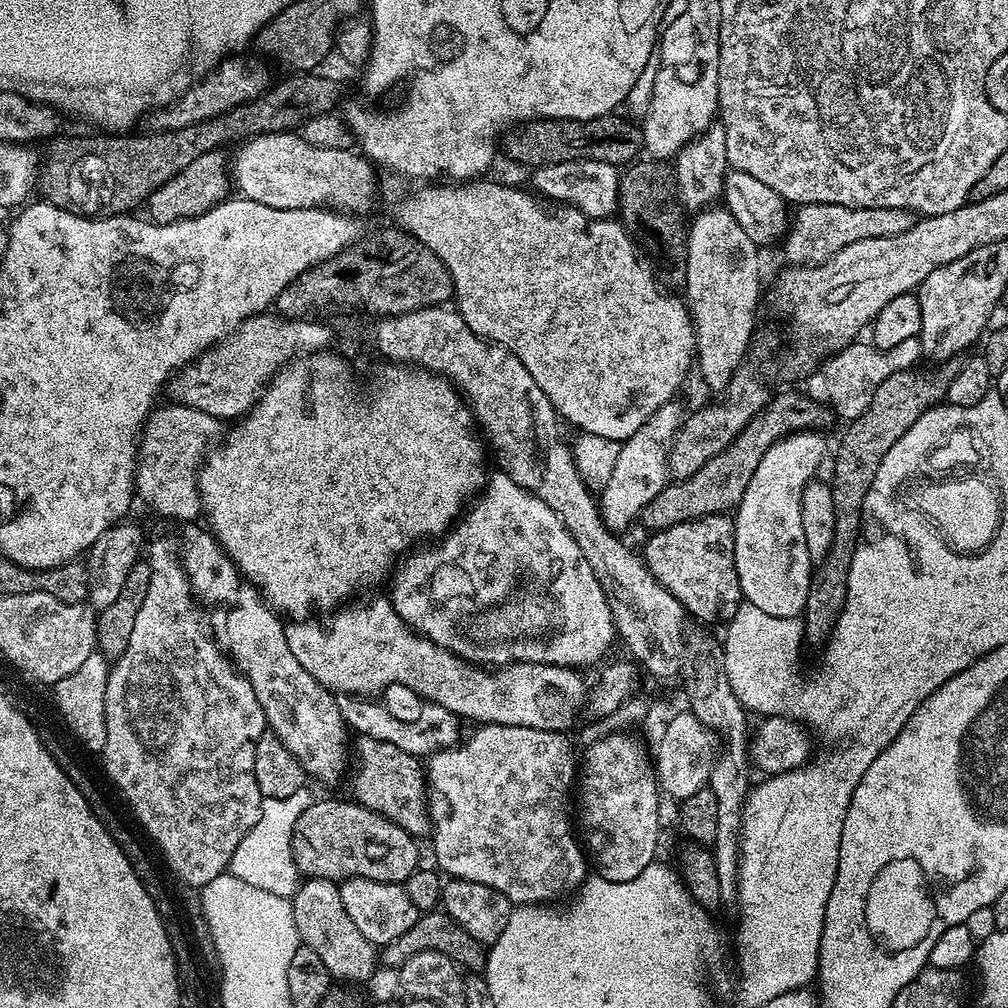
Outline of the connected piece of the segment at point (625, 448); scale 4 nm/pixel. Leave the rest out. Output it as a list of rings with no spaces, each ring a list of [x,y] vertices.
[[[671,400],[664,403],[631,438],[621,443],[612,474],[603,488],[599,489],[600,517],[604,519],[604,525],[617,534],[623,533],[623,528],[630,527],[635,520],[637,523],[644,507],[669,483],[668,448],[683,425],[686,414],[677,402]]]

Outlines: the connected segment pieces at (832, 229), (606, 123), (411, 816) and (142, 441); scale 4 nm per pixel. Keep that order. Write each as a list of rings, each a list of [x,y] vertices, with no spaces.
[[[801,204],[795,209],[787,231],[782,236],[784,256],[792,266],[807,266],[826,262],[844,246],[862,242],[862,238],[890,238],[910,230],[913,213],[904,208],[851,208],[837,204]]]
[[[620,114],[599,116],[593,120],[530,120],[503,133],[502,152],[516,164],[535,170],[554,162],[593,160],[628,166],[641,155],[642,132]]]
[[[366,736],[361,737],[358,742],[354,746],[358,764],[356,766],[355,763],[352,772],[353,799],[401,826],[411,836],[427,837],[431,833],[431,820],[428,816],[426,772],[421,761],[389,742]]]
[[[175,402],[169,405],[169,408],[157,407],[144,423],[138,440],[135,493],[158,515],[192,522],[202,512],[200,470],[210,449],[221,439],[222,424],[210,414],[202,414],[202,410]]]

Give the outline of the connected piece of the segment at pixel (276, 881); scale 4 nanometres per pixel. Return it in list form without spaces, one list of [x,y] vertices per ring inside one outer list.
[[[308,786],[287,798],[264,799],[258,822],[254,822],[246,838],[238,842],[238,850],[234,850],[230,865],[232,875],[242,878],[244,882],[250,882],[252,886],[258,886],[260,890],[270,890],[270,894],[291,897],[302,880],[292,853],[294,822],[302,818],[302,810],[306,810],[313,799],[314,793]]]

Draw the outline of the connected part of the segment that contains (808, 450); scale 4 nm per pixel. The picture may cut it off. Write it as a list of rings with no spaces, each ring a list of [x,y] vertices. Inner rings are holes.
[[[816,430],[793,432],[791,436],[784,436],[778,442],[774,442],[774,446],[770,446],[770,450],[766,450],[762,462],[758,462],[758,470],[754,470],[754,478],[750,478],[750,486],[746,486],[746,494],[742,494],[742,502],[734,509],[734,523],[736,525],[734,566],[738,570],[740,595],[747,603],[758,606],[758,610],[763,610],[766,614],[774,614],[774,618],[799,617],[803,613],[810,590],[810,582],[814,575],[814,561],[806,550],[806,533],[802,531],[802,490],[806,490],[808,483],[817,475],[816,467],[824,460],[824,440],[820,435],[821,433]]]

